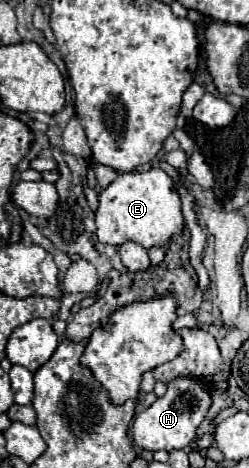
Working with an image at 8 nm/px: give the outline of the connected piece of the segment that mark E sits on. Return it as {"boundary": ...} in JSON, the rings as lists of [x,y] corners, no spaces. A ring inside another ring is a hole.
{"boundary":[[[151,168],[139,174],[121,174],[99,196],[97,208],[97,238],[103,244],[121,246],[125,242],[137,242],[143,248],[165,246],[175,242],[185,228],[181,214],[181,200],[175,190],[175,182],[161,168]]]}

